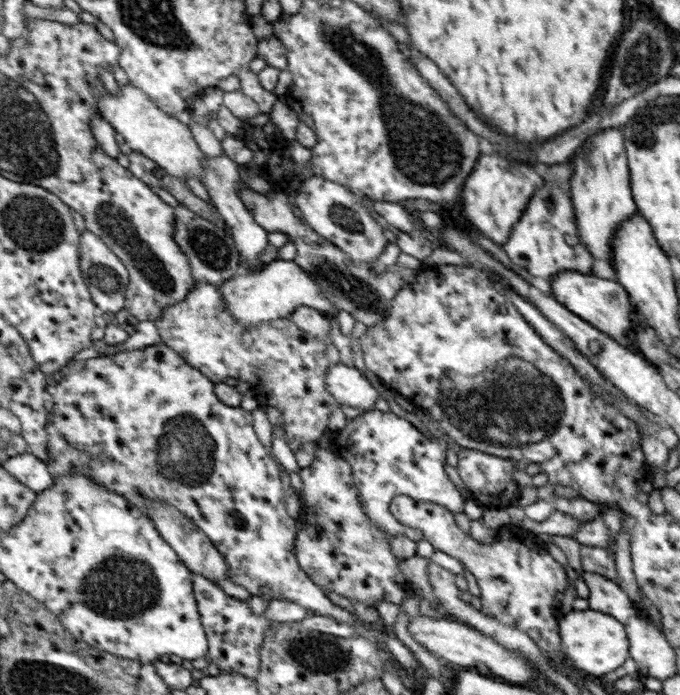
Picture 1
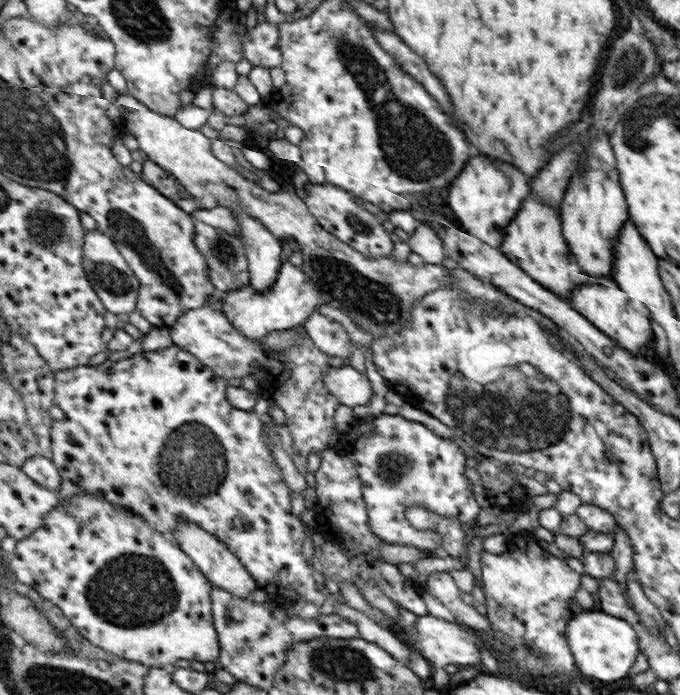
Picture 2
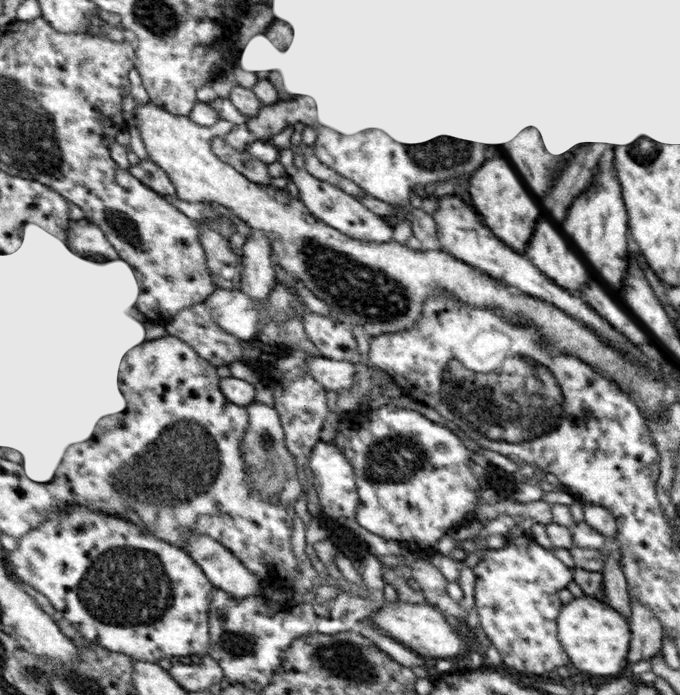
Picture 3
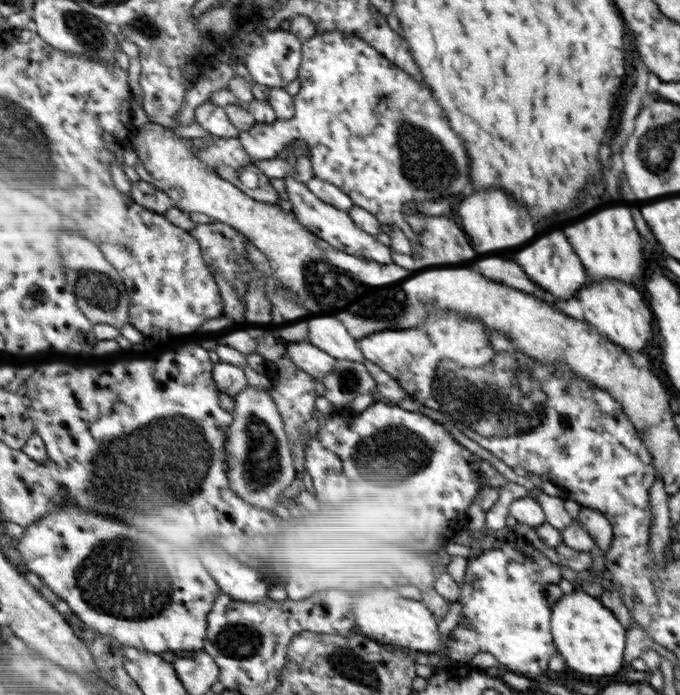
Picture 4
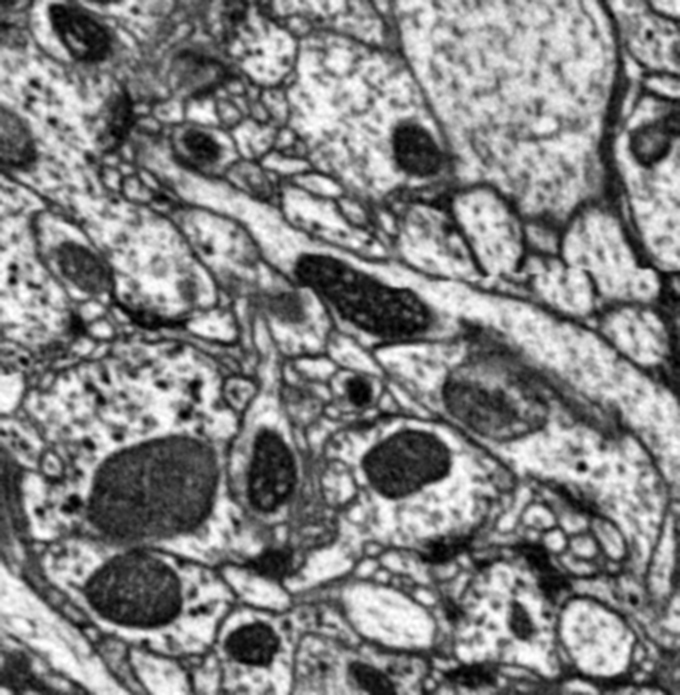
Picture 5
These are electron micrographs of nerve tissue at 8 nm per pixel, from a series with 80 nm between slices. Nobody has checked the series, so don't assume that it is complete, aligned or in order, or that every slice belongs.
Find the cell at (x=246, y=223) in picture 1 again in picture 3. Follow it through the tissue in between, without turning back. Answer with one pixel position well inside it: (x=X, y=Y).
(x=259, y=280)

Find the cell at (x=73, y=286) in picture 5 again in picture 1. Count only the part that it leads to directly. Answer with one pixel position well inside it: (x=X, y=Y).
(x=108, y=278)

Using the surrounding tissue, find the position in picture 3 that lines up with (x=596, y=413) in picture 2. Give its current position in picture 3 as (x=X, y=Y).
(x=595, y=401)

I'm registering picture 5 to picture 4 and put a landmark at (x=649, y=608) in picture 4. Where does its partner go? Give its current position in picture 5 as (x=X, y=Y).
(x=658, y=612)

